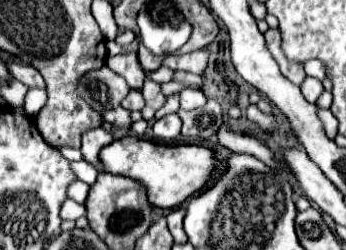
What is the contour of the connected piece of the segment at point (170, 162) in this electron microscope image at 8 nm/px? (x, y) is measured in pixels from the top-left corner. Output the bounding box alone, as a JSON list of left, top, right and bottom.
[99,135,217,209]

